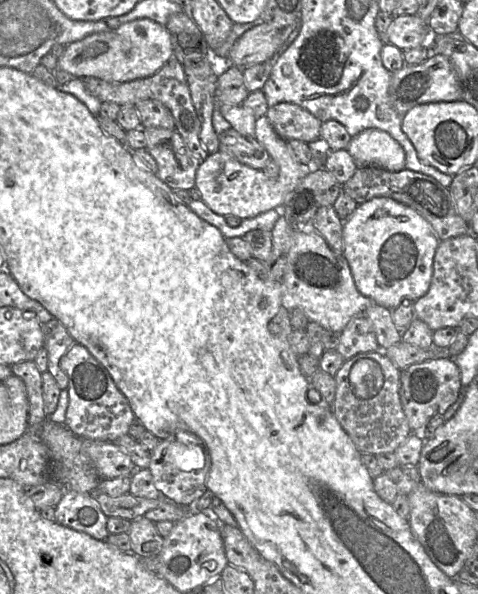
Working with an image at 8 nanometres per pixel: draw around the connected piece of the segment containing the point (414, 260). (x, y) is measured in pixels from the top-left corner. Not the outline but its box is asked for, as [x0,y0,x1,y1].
[343,197,440,310]

